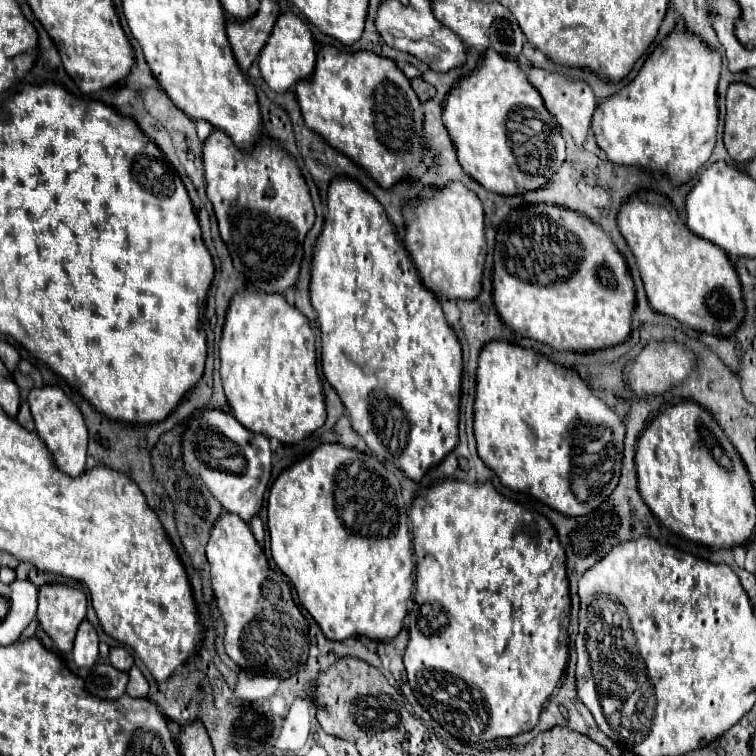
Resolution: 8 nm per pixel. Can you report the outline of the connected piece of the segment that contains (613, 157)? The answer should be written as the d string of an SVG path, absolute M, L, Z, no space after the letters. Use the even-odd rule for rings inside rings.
M678 26L656 46L628 86L598 104L592 118L596 144L614 164L662 172L672 186L688 182L710 158L716 144L718 76L720 54Z

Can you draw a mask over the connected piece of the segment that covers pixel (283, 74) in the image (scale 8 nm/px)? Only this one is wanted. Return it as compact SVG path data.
M292 12L282 14L272 30L272 36L268 38L266 46L262 48L258 56L258 66L260 74L266 80L266 84L274 92L286 92L296 86L300 80L308 80L314 72L314 62L316 62L316 42L312 38L312 32L308 26Z

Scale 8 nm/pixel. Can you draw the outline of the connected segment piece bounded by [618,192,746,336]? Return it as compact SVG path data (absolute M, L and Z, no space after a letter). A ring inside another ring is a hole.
M636 192L622 206L618 226L636 256L648 302L656 312L712 336L732 336L738 330L746 308L732 262L722 248L692 234L668 198L656 192Z

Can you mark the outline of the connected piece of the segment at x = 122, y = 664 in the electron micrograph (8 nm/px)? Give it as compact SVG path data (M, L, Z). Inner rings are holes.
M112 646L110 648L110 664L120 672L128 672L130 666L134 664L134 660L132 660L132 654L124 646Z

